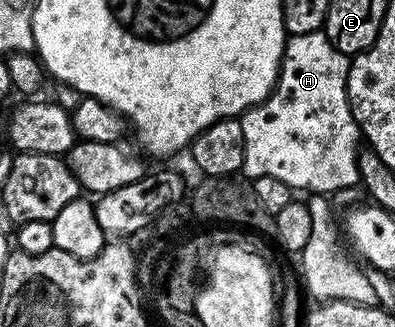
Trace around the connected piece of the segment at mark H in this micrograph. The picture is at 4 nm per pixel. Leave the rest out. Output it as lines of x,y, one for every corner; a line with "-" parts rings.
322,30
288,39
274,90
241,117
241,131
245,133
244,177
278,178
285,186
298,191
300,188
304,194
332,194
359,184
361,133
347,101
348,67
349,57
337,50

